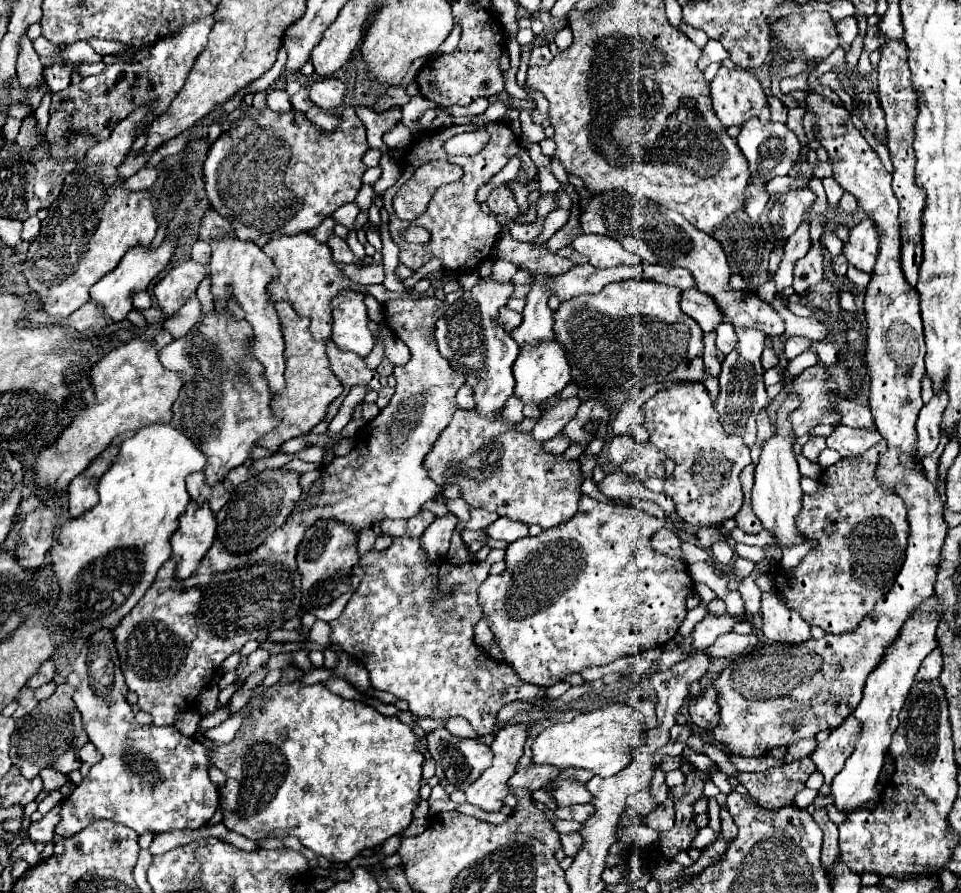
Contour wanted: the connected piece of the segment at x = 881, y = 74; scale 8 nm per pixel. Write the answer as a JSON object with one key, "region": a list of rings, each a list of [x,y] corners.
{"region":[[[900,42],[900,46],[886,46],[882,50],[882,60],[878,64],[878,98],[886,112],[886,128],[888,128],[888,150],[894,164],[892,174],[892,188],[900,202],[900,266],[904,272],[906,282],[910,288],[916,288],[920,262],[922,262],[922,226],[918,226],[918,214],[922,214],[922,190],[918,190],[914,182],[914,118],[916,118],[916,102],[914,102],[914,90],[910,90],[910,70],[906,66],[906,44]]]}

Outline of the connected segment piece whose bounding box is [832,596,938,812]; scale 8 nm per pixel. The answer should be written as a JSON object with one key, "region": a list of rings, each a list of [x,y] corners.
{"region":[[[932,596],[922,604],[922,610],[918,610],[918,614],[914,614],[914,618],[910,618],[910,622],[902,626],[902,634],[898,642],[894,642],[890,650],[886,650],[886,658],[882,658],[882,666],[878,666],[878,670],[874,670],[874,674],[870,674],[870,678],[866,680],[864,698],[854,710],[854,716],[860,722],[864,722],[864,730],[852,756],[846,760],[842,772],[838,772],[832,782],[832,798],[836,810],[852,812],[878,796],[876,782],[884,764],[884,756],[890,746],[890,738],[898,728],[898,712],[904,706],[904,700],[908,696],[908,690],[914,682],[914,676],[922,660],[936,648],[934,642],[936,626],[938,626],[938,600]]]}

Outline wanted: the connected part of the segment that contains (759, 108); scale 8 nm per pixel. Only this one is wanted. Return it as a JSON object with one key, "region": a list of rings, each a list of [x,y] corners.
{"region":[[[720,68],[718,74],[714,76],[714,80],[710,82],[710,96],[712,96],[712,106],[714,112],[718,114],[722,126],[734,126],[734,124],[744,124],[746,120],[750,120],[752,116],[758,116],[762,122],[770,120],[770,108],[768,108],[768,100],[766,94],[762,92],[762,86],[758,82],[758,78],[744,68]]]}

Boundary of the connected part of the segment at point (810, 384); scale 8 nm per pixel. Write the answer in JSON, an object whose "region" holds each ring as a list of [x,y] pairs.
{"region":[[[836,364],[834,370],[830,370],[830,374],[826,374],[826,370],[822,370],[822,366],[812,366],[812,368],[806,368],[802,374],[798,374],[796,378],[792,378],[784,388],[782,392],[772,400],[772,404],[768,406],[768,418],[770,418],[770,424],[772,424],[772,432],[776,432],[776,420],[778,420],[778,408],[782,406],[782,400],[786,400],[788,396],[796,396],[800,400],[800,408],[796,408],[794,412],[790,412],[788,420],[790,420],[790,426],[792,426],[792,432],[796,438],[808,434],[816,424],[836,424],[838,422],[838,414],[834,414],[834,410],[830,410],[830,400],[826,398],[826,390],[830,388],[830,384],[826,382],[826,378],[836,378],[836,382],[832,382],[834,388],[842,390],[842,398],[852,398],[848,394],[848,388],[850,388],[850,378],[846,376],[846,370]]]}

